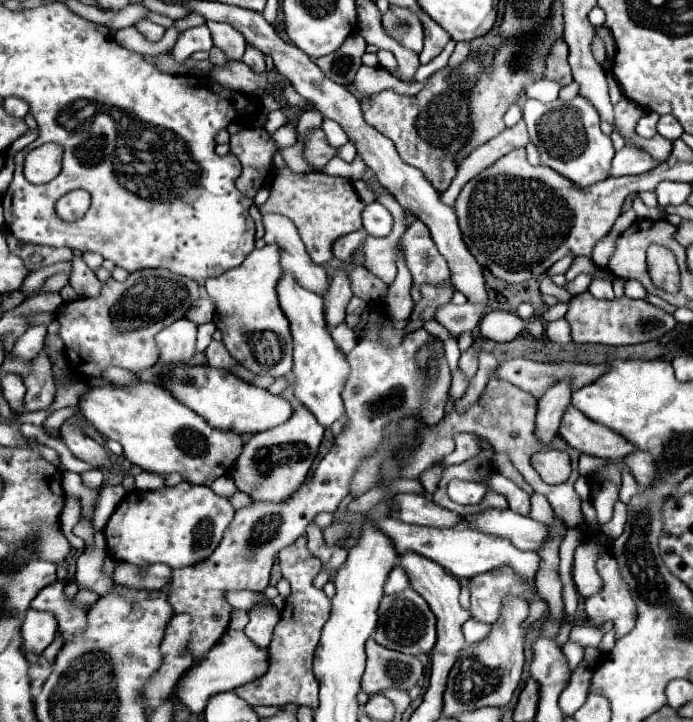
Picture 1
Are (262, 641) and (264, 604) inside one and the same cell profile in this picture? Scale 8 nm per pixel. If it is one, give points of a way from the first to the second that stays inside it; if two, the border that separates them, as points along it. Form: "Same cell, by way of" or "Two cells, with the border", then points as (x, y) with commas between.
Same cell, by way of (265, 623)

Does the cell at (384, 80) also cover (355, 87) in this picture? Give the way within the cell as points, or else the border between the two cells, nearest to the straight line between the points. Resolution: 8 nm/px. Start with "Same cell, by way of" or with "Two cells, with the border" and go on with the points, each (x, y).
Same cell, by way of (370, 82)

